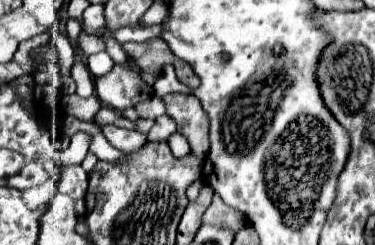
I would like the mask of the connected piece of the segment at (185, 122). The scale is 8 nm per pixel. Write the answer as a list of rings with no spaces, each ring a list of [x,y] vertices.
[[[169,94],[163,98],[167,114],[177,122],[177,130],[187,136],[191,152],[199,158],[207,156],[209,150],[209,116],[201,106],[201,100],[193,94]]]

